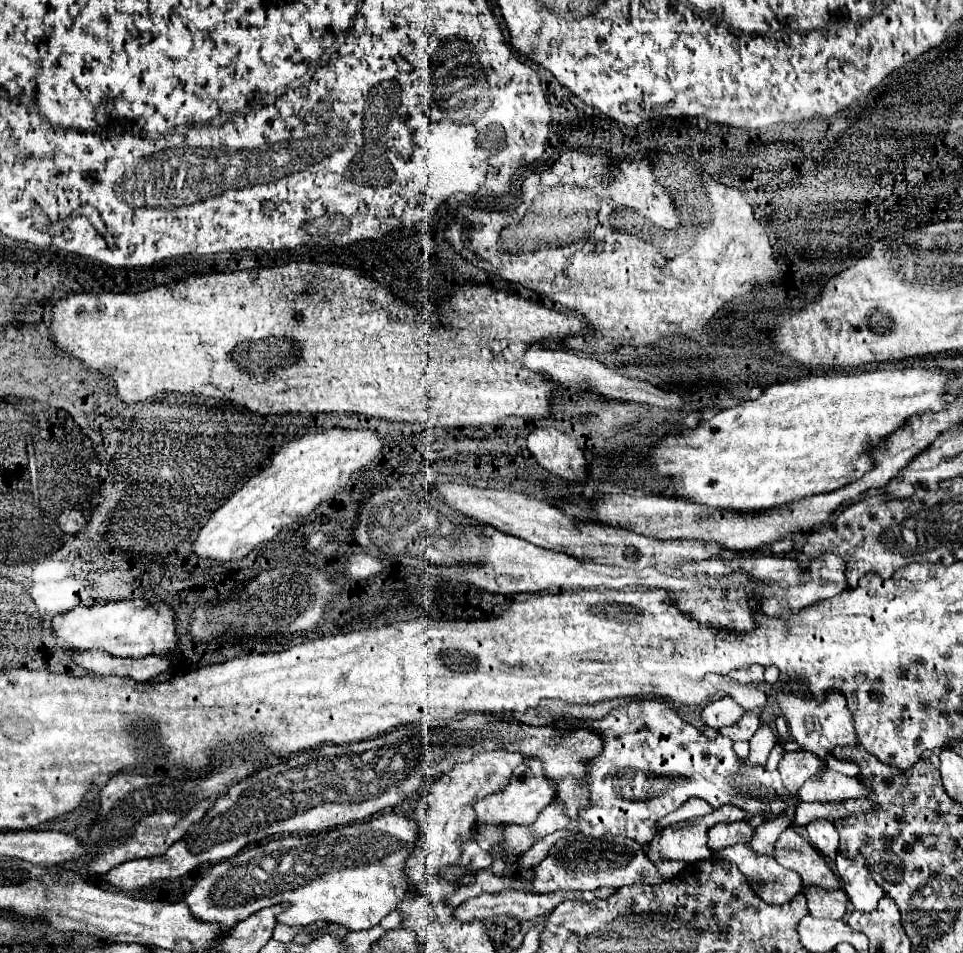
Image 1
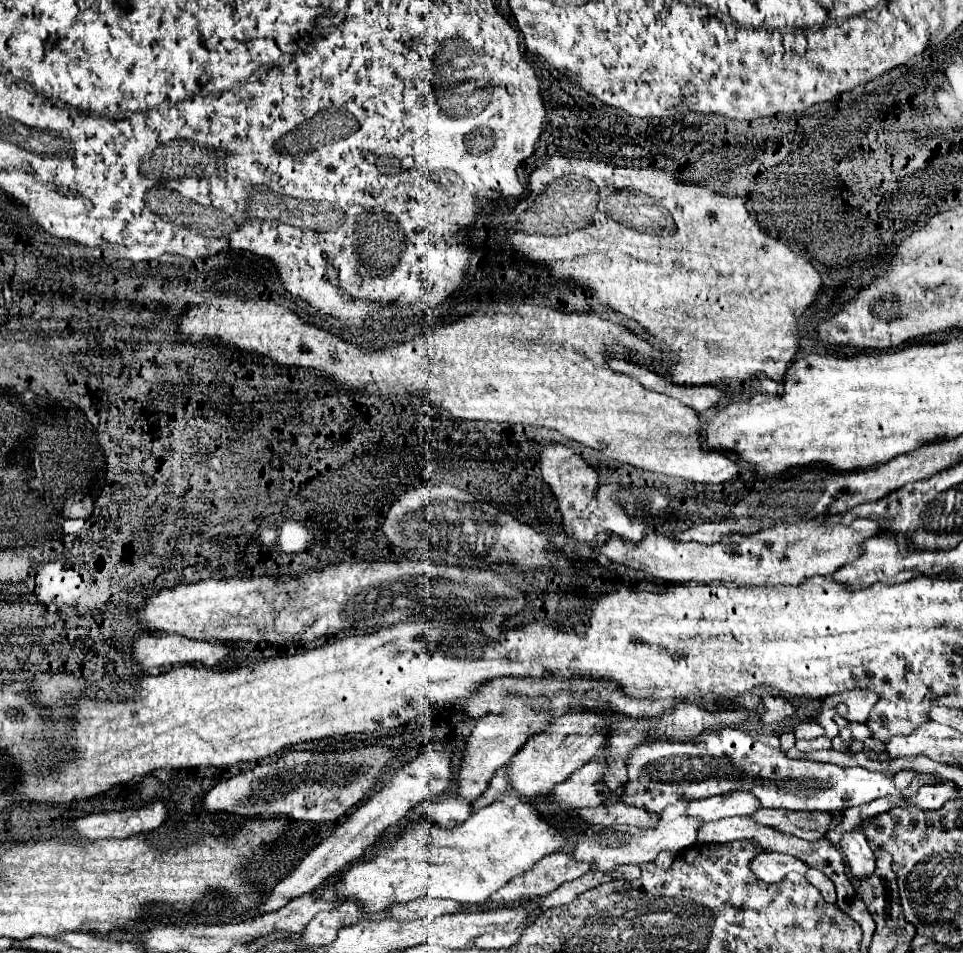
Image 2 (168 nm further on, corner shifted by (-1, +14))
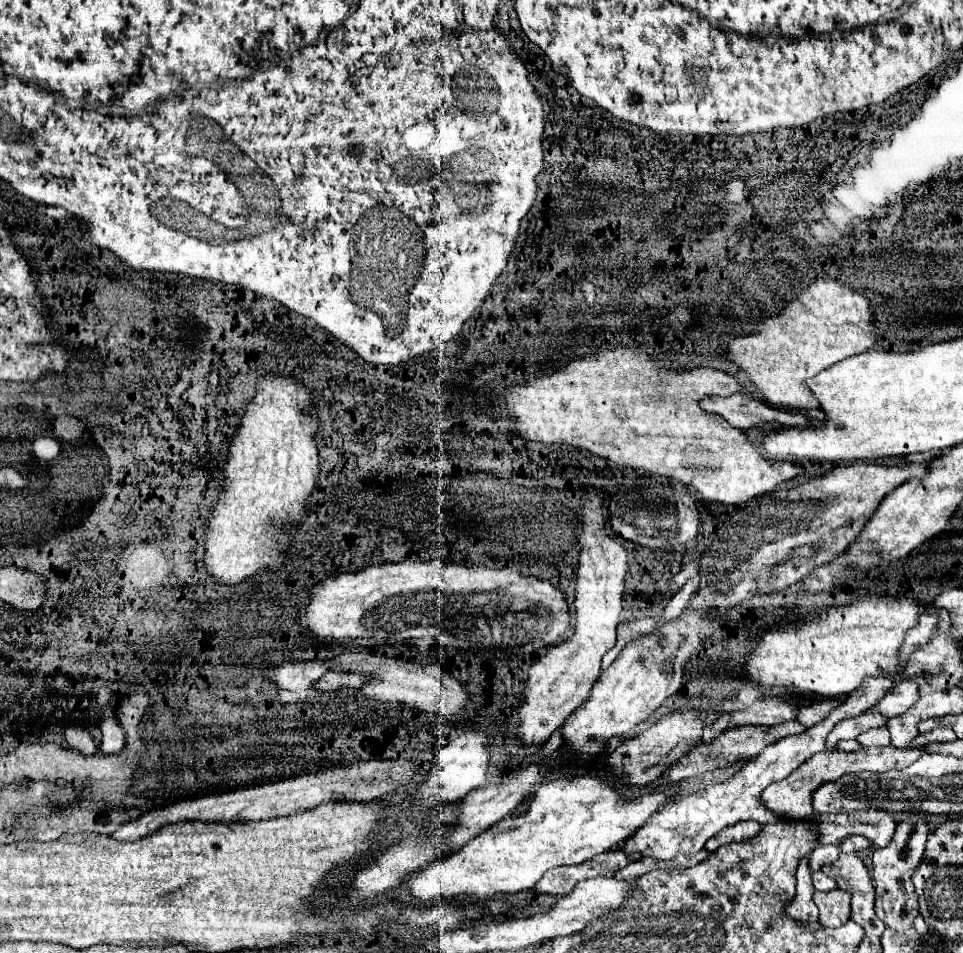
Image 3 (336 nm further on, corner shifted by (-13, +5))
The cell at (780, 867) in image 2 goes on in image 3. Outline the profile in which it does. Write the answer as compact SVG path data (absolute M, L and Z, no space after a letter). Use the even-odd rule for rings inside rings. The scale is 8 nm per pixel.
M815 872L813 874L813 888L819 892L827 892L827 890L837 890L837 882L831 880L827 874L823 872Z

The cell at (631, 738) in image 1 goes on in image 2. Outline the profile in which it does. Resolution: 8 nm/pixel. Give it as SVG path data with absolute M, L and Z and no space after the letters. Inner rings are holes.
M719 727L691 741L671 741L667 735L651 735L649 743L637 745L627 757L629 781L617 803L633 805L645 811L659 813L675 801L705 799L735 789L751 791L763 807L795 809L795 811L843 811L853 805L863 805L879 797L879 773L863 767L837 767L809 759L787 759L781 749L763 745L745 731ZM867 787L871 793L867 795Z

